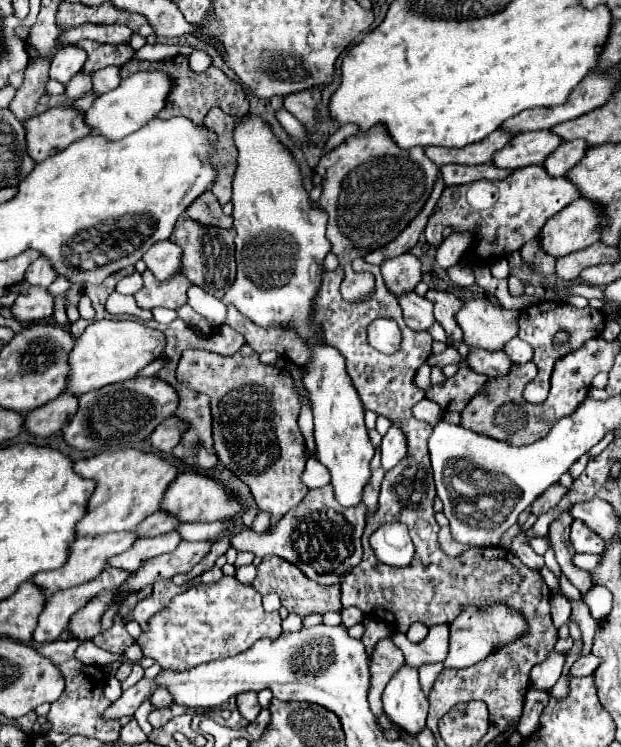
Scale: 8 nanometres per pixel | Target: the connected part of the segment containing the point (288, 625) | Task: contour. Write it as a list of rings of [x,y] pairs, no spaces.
[[[289,613],[282,621],[282,631],[299,631],[302,626],[302,617],[298,614]]]

